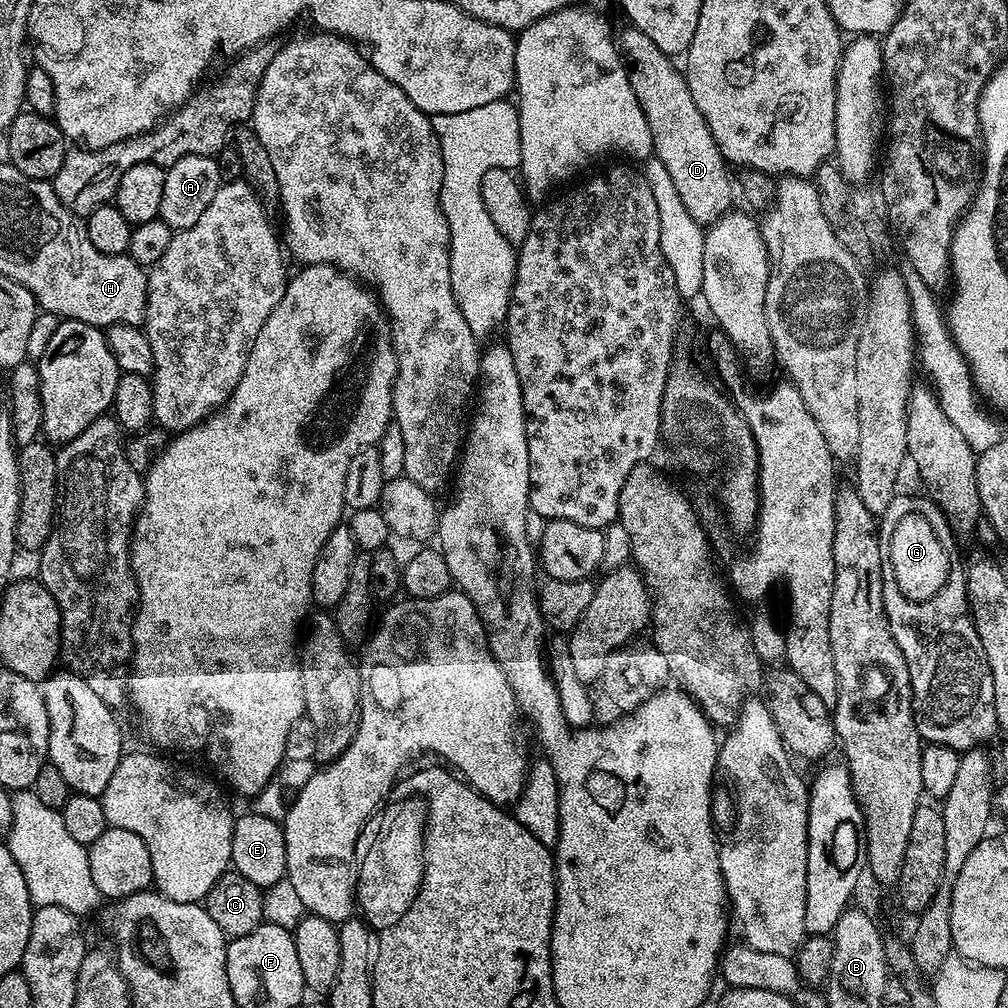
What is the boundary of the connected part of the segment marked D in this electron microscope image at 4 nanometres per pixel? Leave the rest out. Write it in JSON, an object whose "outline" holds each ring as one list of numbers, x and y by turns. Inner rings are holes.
{"outline":[[631,26,625,28,621,36,619,33,618,44,628,63,630,86,650,126,654,156,666,166,690,217,701,226,709,226,726,215,734,204,734,180,728,177,729,165,714,142,714,134,710,134,710,126,706,126,706,118,702,118,690,94,685,73,672,65,675,64,673,57,658,50,658,46,654,46,642,30]]}

